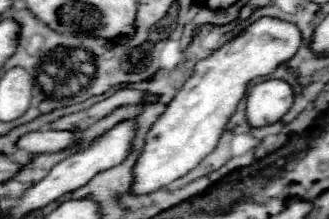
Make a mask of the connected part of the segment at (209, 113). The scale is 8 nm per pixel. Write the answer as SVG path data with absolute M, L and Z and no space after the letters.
M264 16L246 26L236 38L228 40L214 54L200 60L194 74L186 80L166 112L148 132L146 146L134 166L136 178L132 184L132 194L146 194L164 188L196 168L198 162L216 148L228 118L246 94L248 82L256 76L268 76L282 62L290 60L300 46L302 32L294 22Z

